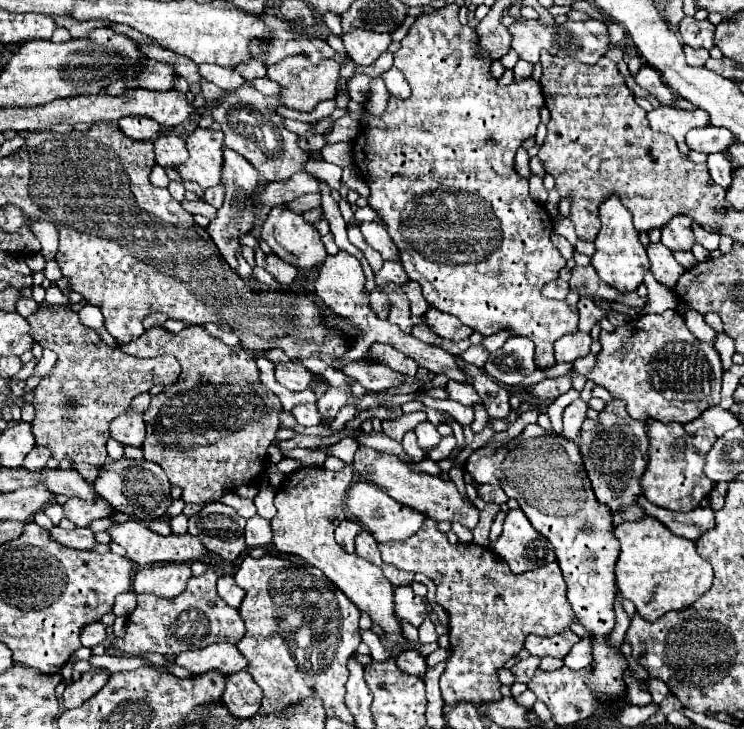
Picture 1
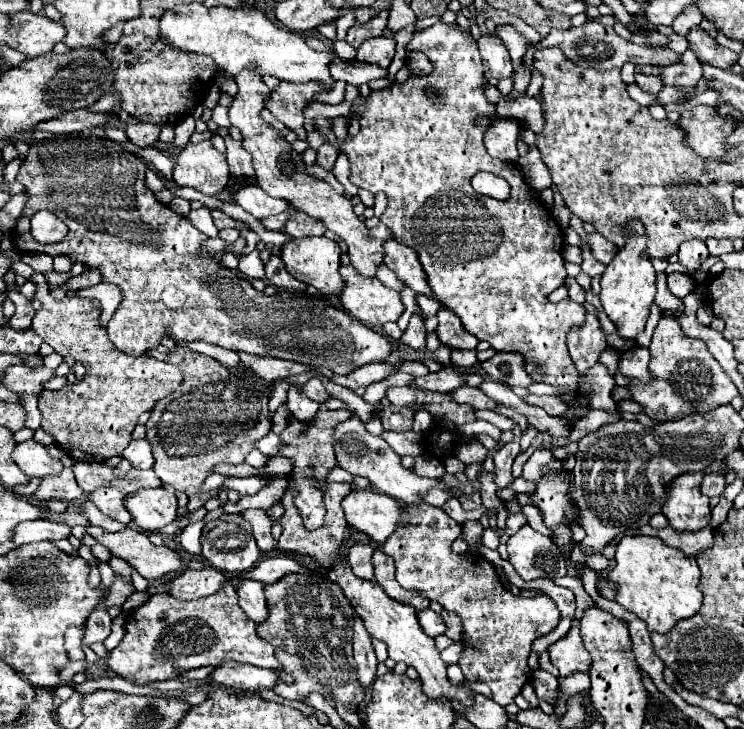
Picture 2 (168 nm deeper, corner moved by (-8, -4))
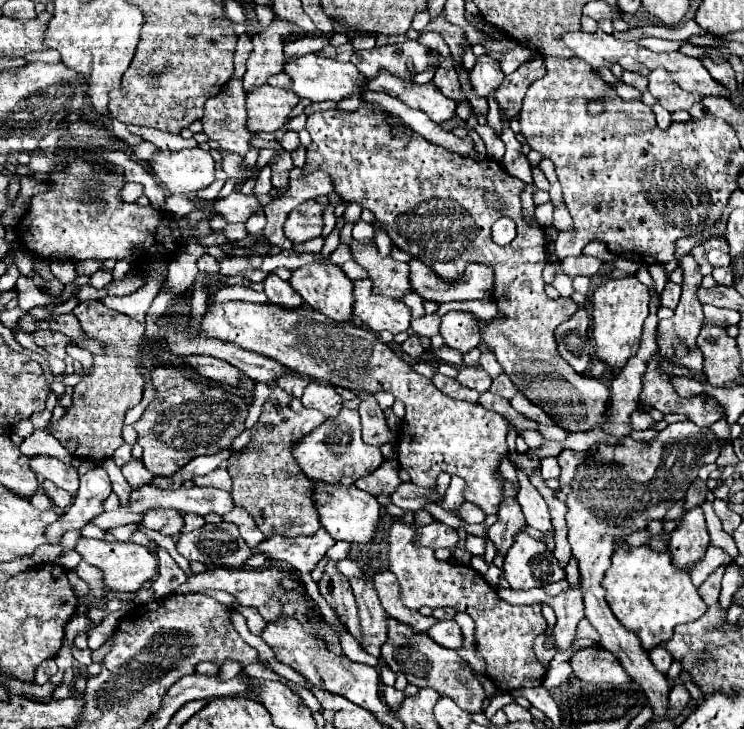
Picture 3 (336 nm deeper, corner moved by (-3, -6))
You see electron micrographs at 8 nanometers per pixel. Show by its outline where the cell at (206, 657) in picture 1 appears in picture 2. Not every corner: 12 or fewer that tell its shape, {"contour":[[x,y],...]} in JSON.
{"contour":[[222,664],[210,680],[248,692],[272,690],[278,676],[248,664]]}

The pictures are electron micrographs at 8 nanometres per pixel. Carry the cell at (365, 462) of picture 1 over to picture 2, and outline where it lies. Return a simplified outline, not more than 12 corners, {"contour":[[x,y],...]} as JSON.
{"contour":[[356,414],[336,426],[340,468],[378,492],[418,504],[438,480],[402,468]]}

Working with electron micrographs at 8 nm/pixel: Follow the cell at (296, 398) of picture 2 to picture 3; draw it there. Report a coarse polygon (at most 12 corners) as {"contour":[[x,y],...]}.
{"contour":[[293,376],[277,380],[289,396],[301,398],[307,380]]}

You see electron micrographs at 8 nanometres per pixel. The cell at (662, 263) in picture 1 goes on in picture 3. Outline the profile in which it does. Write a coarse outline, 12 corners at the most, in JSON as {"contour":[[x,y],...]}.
{"contour":[[667,282],[661,306],[675,310],[681,286]]}

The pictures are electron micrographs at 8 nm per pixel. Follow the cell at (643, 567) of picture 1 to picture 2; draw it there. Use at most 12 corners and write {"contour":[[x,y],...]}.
{"contour":[[624,536],[616,602],[668,634],[702,606],[696,558]]}

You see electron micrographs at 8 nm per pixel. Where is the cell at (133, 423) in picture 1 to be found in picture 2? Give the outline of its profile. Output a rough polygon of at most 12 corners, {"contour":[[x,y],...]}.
{"contour":[[132,440],[122,454],[132,468],[154,466],[150,442]]}

